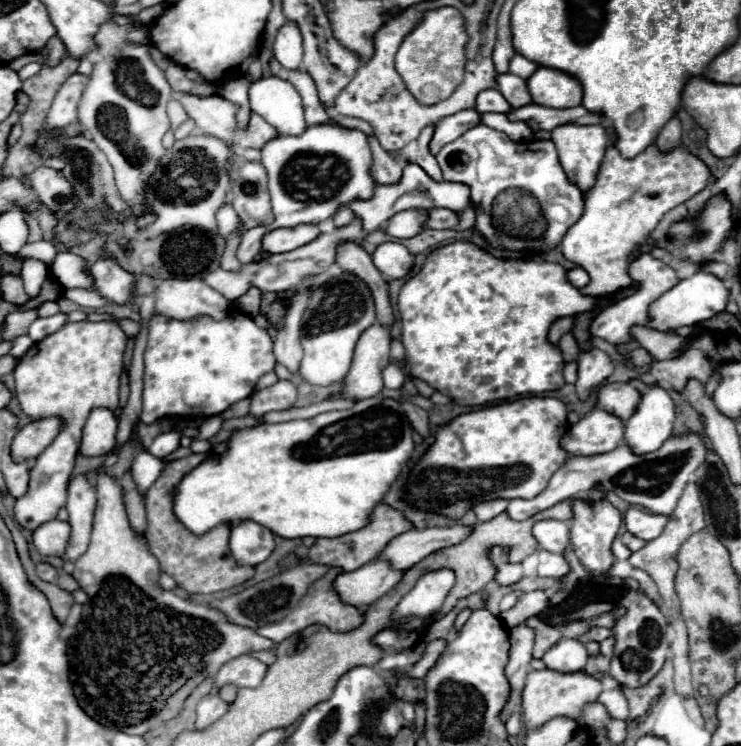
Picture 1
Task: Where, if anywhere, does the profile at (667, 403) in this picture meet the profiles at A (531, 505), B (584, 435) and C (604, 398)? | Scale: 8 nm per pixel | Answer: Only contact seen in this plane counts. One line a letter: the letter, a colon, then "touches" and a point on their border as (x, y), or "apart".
A: touches (650, 451)
B: touches (623, 432)
C: touches (635, 406)

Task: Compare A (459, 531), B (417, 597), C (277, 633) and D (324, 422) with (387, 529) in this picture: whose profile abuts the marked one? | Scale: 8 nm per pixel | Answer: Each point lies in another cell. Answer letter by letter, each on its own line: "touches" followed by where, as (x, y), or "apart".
A: touches (391, 539)
B: apart
C: touches (336, 567)
D: touches (350, 531)

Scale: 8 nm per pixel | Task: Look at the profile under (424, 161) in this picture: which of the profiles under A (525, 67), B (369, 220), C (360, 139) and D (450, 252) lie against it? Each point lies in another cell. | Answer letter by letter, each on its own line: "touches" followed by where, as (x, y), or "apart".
A: apart
B: touches (425, 172)
C: apart
D: apart

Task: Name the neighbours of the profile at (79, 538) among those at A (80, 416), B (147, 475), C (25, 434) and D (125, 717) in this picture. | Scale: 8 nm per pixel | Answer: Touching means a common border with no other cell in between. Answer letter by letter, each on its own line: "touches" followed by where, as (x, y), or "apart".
A: touches (66, 492)
B: apart
C: apart
D: touches (92, 524)

